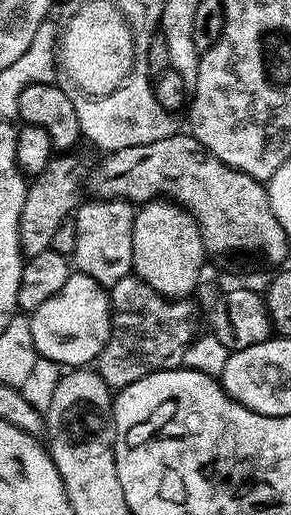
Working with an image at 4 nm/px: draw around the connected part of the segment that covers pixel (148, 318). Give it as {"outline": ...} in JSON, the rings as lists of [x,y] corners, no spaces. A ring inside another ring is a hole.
{"outline":[[[136,275],[117,282],[110,290],[112,302],[112,329],[106,346],[98,357],[98,371],[103,380],[108,381],[109,389],[116,390],[130,386],[155,372],[165,372],[183,365],[183,355],[193,341],[196,330],[196,312],[192,309],[191,299],[168,299],[152,289]]]}

